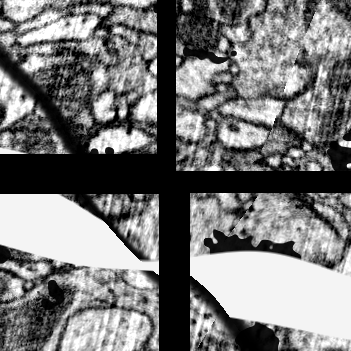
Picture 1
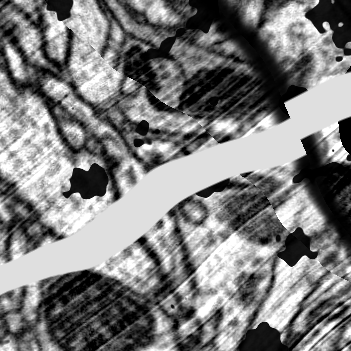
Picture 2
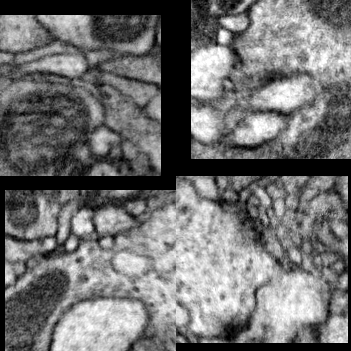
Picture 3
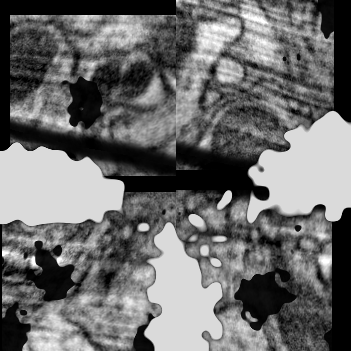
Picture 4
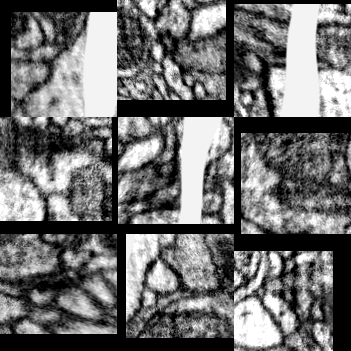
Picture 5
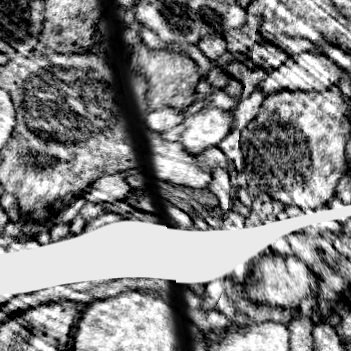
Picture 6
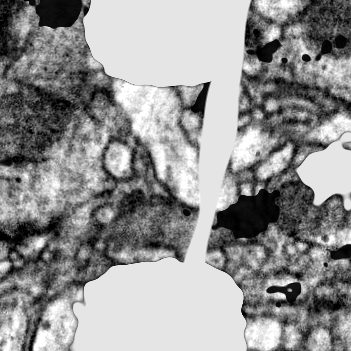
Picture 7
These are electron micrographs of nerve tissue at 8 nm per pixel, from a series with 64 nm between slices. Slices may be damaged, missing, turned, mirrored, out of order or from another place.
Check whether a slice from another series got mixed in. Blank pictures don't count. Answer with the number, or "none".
2

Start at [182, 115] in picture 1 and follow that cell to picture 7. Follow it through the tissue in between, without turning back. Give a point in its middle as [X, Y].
[249, 147]

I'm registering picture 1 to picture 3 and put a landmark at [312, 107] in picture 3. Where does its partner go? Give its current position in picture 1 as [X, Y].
[316, 97]

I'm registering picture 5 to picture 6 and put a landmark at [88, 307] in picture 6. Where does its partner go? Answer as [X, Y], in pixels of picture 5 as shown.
[37, 183]

